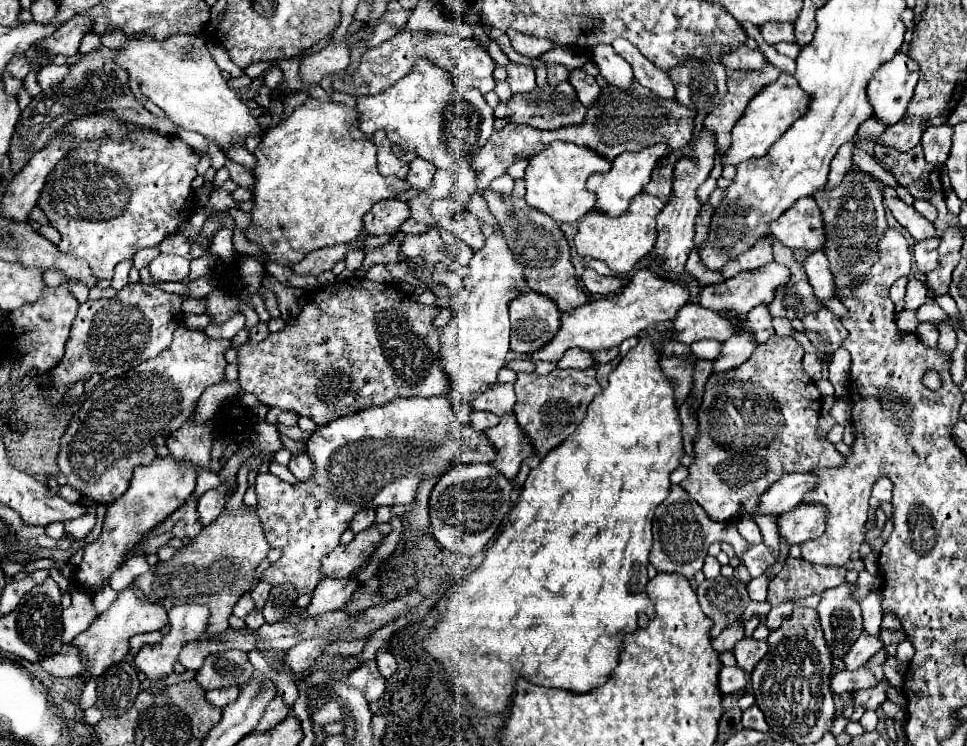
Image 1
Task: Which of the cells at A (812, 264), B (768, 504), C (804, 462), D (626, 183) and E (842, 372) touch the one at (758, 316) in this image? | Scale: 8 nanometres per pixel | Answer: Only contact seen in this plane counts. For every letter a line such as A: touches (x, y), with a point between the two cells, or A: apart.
A: apart
B: apart
C: touches (766, 340)
D: apart
E: apart

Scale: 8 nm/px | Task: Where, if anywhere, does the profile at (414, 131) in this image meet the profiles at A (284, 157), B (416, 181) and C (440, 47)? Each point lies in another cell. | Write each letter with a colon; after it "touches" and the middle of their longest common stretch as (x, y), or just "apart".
A: touches (357, 113)
B: touches (429, 161)
C: touches (409, 73)

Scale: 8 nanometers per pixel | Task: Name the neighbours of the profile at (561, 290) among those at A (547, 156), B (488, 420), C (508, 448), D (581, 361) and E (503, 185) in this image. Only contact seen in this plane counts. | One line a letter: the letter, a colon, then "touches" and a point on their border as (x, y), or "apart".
A: touches (536, 208)
B: apart
C: apart
D: apart
E: touches (501, 193)

